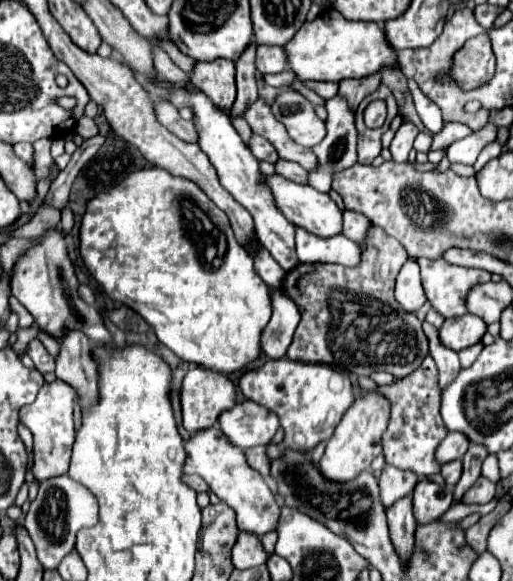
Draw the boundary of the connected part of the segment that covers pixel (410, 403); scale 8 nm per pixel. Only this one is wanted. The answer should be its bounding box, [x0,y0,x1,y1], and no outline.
[378,355,448,477]

